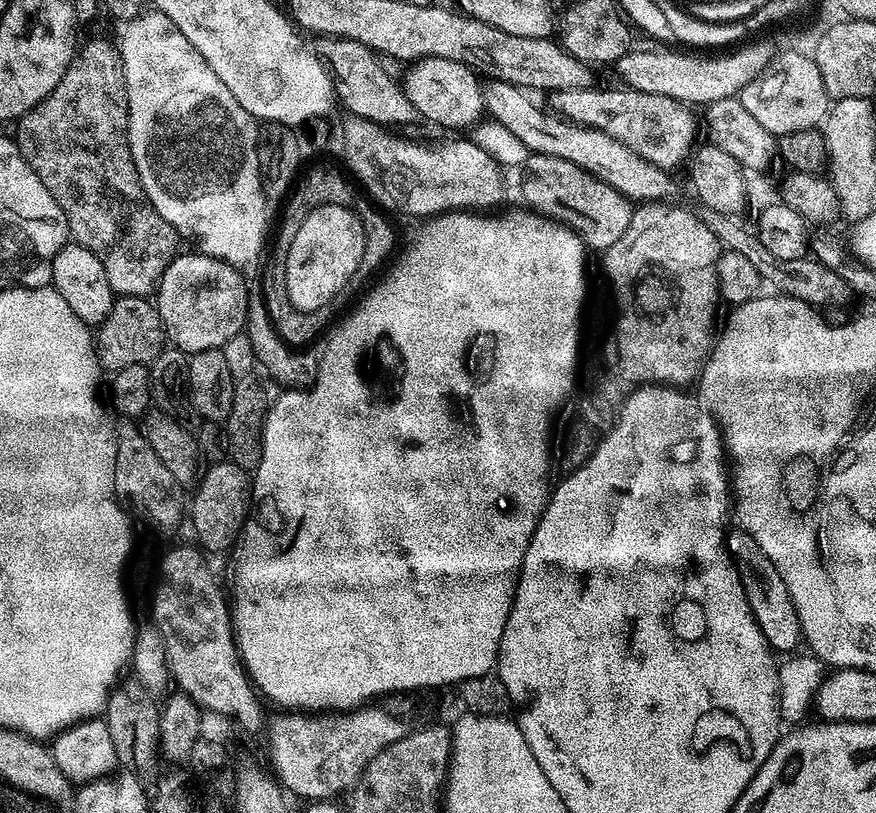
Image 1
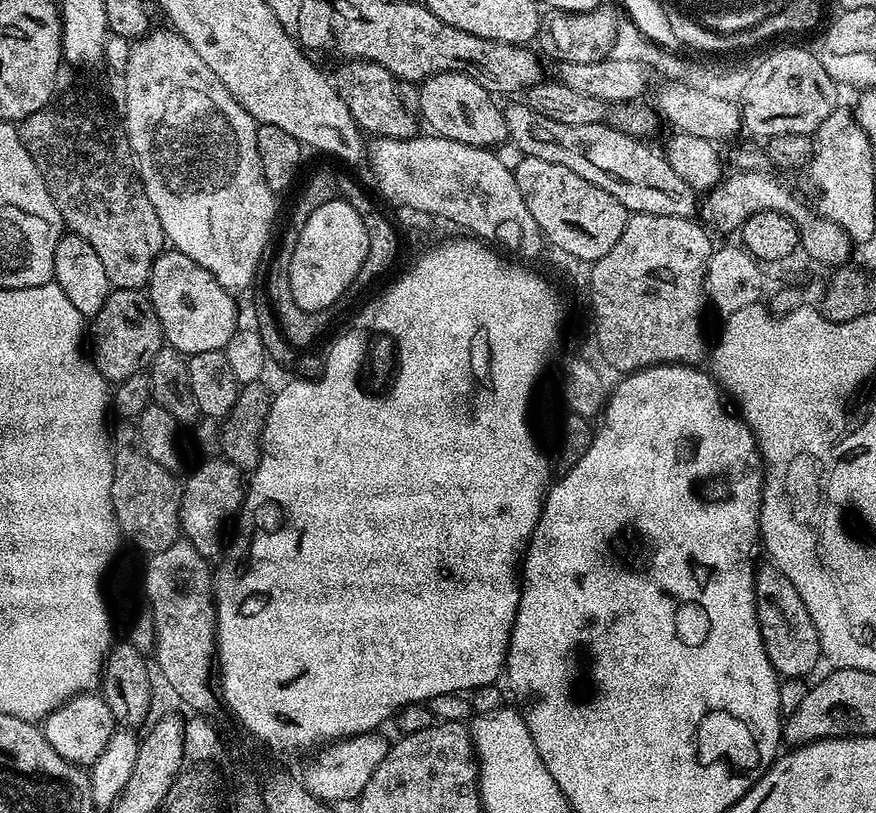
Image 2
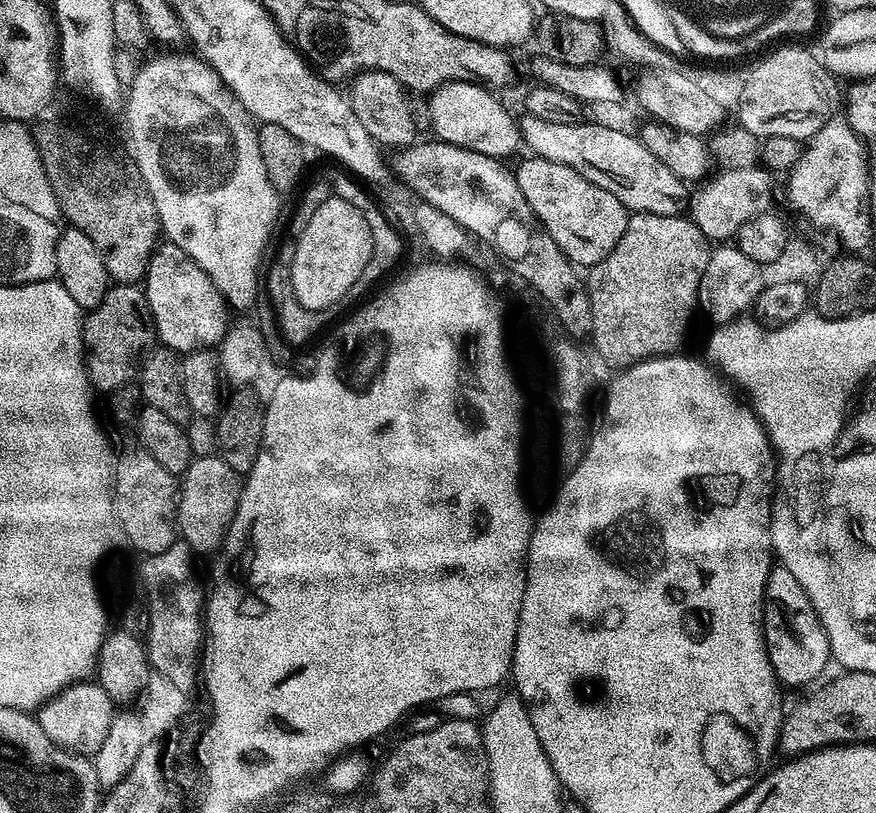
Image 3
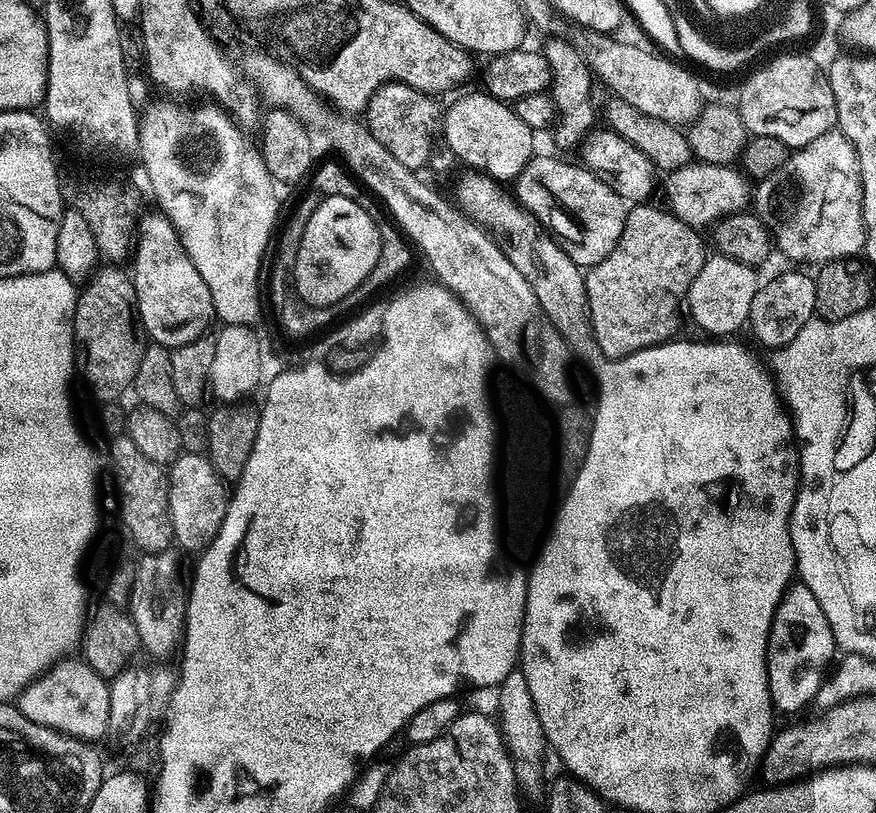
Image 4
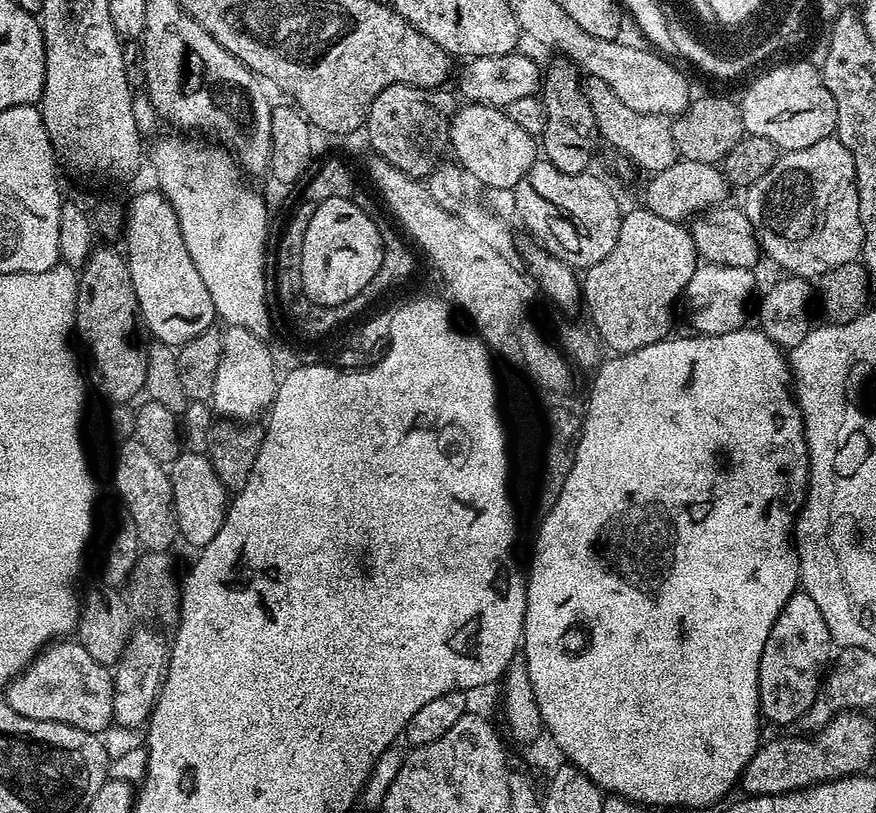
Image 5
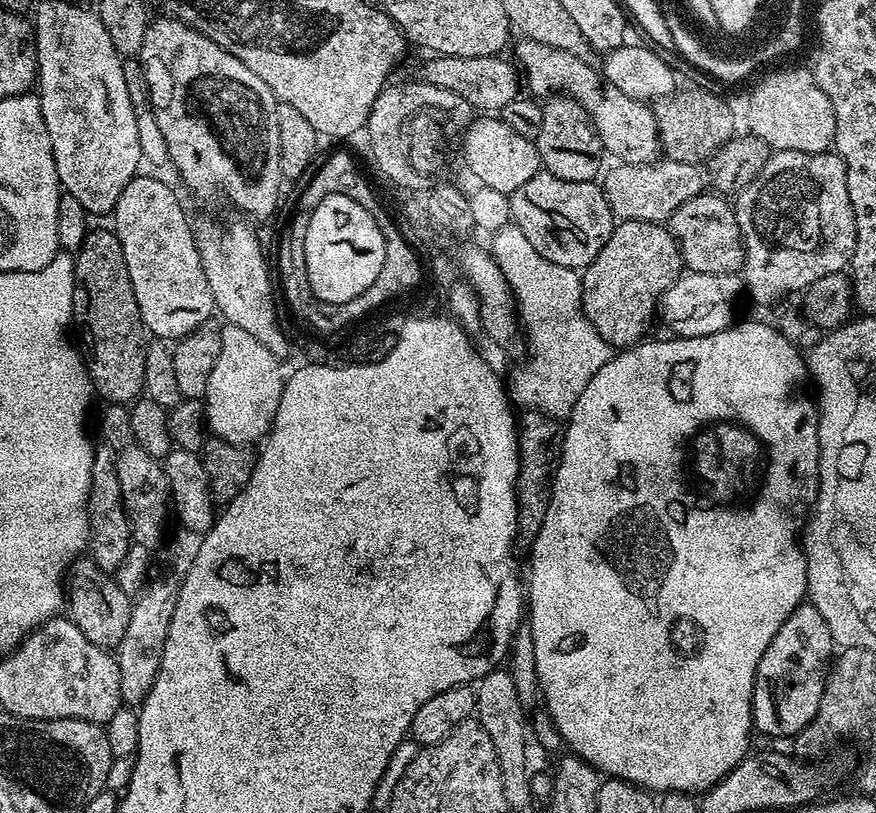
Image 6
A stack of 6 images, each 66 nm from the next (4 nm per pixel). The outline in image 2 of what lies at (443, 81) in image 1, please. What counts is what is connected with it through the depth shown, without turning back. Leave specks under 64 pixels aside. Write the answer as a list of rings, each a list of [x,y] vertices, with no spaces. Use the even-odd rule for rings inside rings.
[[[467,71],[463,72],[443,72],[442,74],[438,74],[437,76],[432,76],[429,80],[423,81],[419,85],[420,88],[420,112],[419,115],[422,117],[424,115],[424,120],[429,124],[431,131],[438,136],[445,136],[446,138],[450,138],[454,142],[466,142],[470,146],[478,146],[479,148],[490,148],[495,149],[497,146],[502,145],[509,139],[508,130],[506,124],[506,118],[504,117],[504,113],[502,111],[501,105],[496,105],[492,99],[494,99],[493,93],[489,91],[489,89],[485,88],[483,84],[480,83],[479,80],[476,79],[475,75],[469,74]]]

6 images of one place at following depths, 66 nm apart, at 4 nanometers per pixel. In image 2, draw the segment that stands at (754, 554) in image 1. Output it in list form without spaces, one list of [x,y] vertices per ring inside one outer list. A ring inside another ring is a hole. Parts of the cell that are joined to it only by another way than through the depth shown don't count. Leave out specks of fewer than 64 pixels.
[[[775,566],[767,567],[761,567],[756,574],[756,613],[758,614],[758,626],[762,634],[764,649],[774,666],[774,670],[781,677],[807,677],[807,672],[816,663],[821,663],[822,660],[820,637],[816,635],[816,627],[812,625],[812,619],[802,602],[802,598],[798,594],[798,590],[794,590],[794,582],[790,582],[790,578],[786,578],[786,574],[782,574],[779,568]]]

